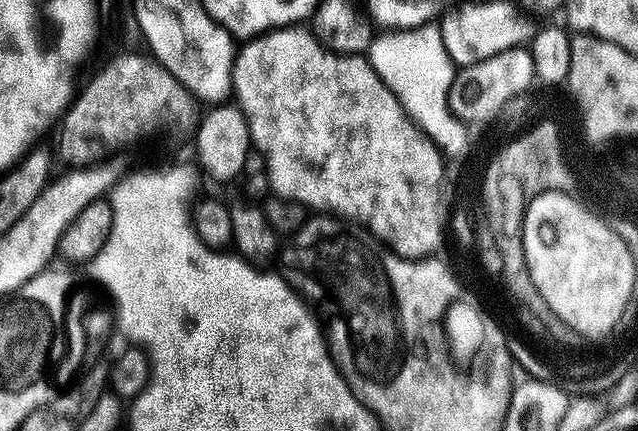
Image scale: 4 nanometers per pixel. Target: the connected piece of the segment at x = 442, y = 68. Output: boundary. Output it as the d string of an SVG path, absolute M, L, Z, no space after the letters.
M429 23L413 29L381 32L373 36L366 56L382 83L394 91L398 103L402 103L410 120L437 149L451 151L470 144L469 126L456 118L448 106L448 91L454 76L454 66L450 55L446 55L439 24Z

